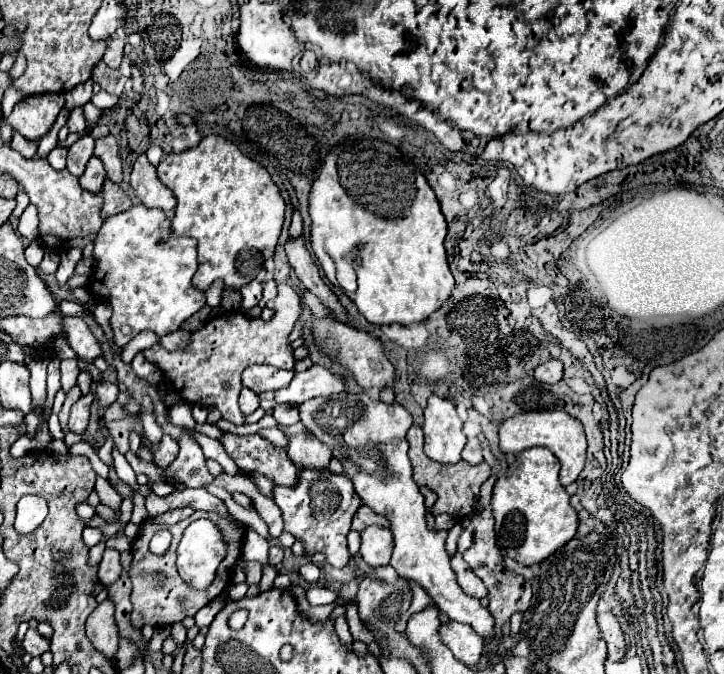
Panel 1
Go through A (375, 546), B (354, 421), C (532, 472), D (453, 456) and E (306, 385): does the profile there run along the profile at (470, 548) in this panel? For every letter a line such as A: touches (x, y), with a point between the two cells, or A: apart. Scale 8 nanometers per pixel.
A: apart
B: touches (493, 622)
C: touches (495, 535)
D: apart
E: apart

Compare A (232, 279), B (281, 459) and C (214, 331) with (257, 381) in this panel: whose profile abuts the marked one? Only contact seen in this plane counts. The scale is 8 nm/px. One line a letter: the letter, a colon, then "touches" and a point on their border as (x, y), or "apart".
A: apart
B: apart
C: touches (263, 364)

